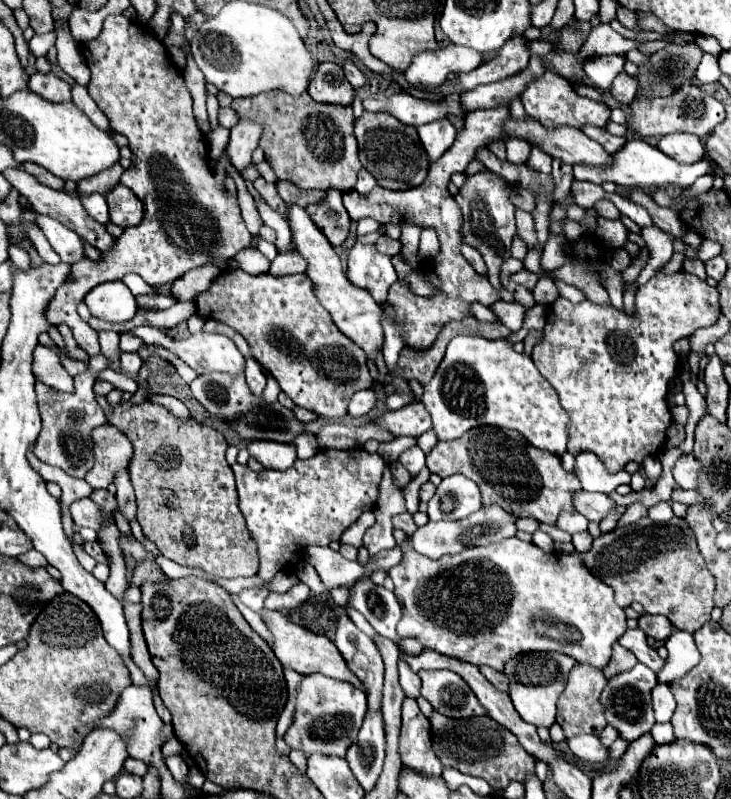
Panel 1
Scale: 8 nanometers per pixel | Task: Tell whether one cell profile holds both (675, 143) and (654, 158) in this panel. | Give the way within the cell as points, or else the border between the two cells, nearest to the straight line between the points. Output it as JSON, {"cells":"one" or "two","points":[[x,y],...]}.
{"cells":"two","points":[[657,147],[662,153],[680,163],[695,163],[706,157]]}

